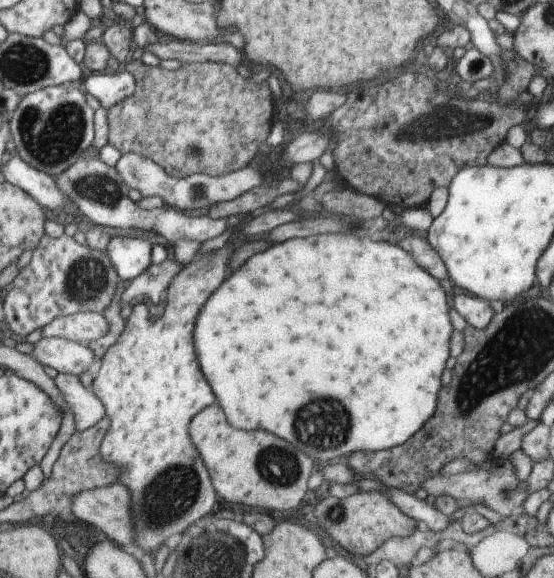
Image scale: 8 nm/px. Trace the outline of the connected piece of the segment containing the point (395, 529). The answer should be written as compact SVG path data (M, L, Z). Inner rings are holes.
M377 491L357 492L341 499L325 495L319 498L314 513L321 529L349 551L349 554L358 556L369 555L392 537L411 536L417 530L417 521L403 514L387 496Z

